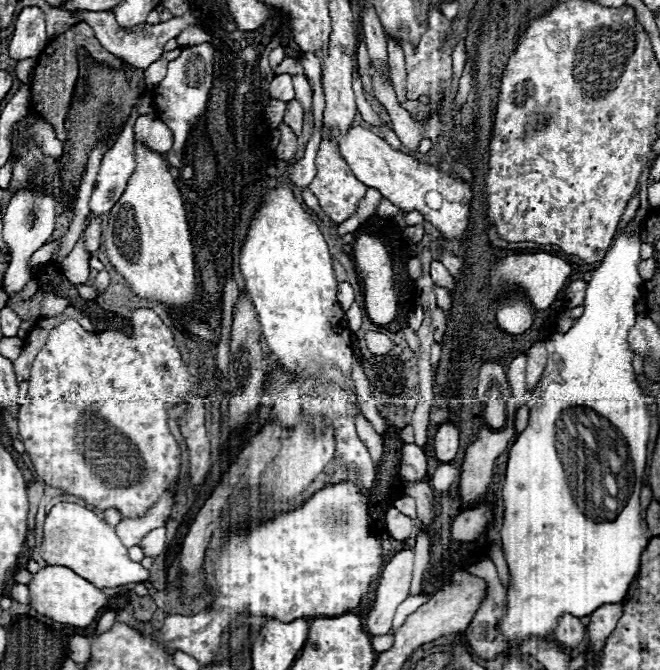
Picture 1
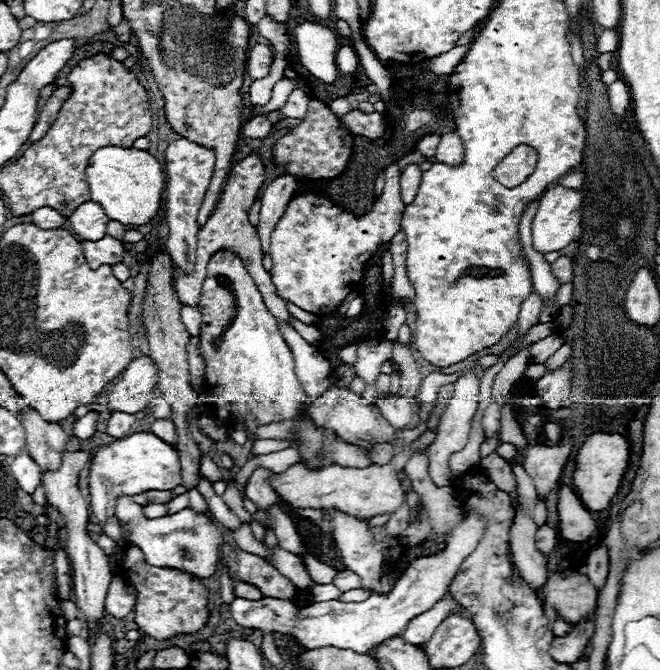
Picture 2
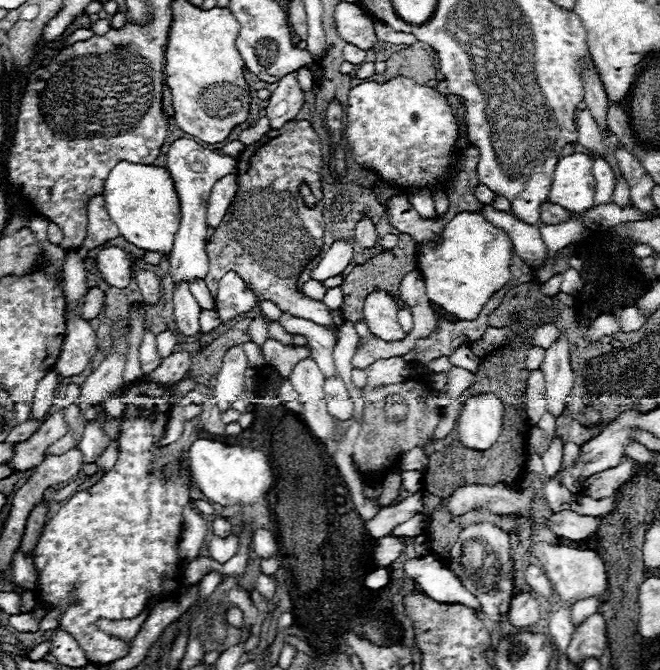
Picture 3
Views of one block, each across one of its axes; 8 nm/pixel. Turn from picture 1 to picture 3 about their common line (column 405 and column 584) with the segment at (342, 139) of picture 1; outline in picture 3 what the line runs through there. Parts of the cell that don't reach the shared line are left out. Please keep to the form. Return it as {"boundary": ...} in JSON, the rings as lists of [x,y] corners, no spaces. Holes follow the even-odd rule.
{"boundary":[[[584,152],[570,154],[556,164],[548,200],[572,212],[586,212],[594,204],[594,158]]]}

